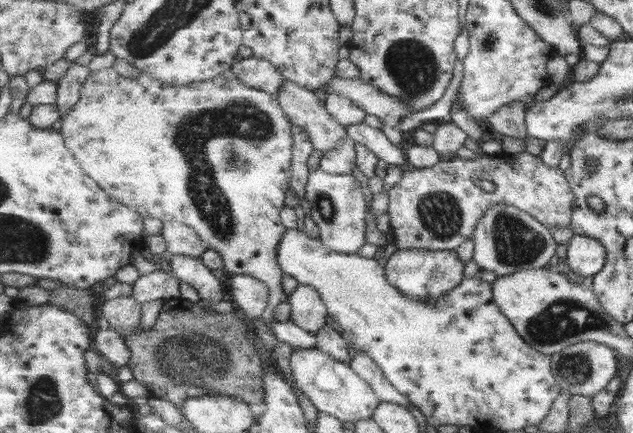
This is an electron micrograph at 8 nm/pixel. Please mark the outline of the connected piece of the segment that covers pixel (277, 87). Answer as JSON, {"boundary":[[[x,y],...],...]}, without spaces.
{"boundary":[[[256,57],[242,58],[233,64],[231,69],[240,81],[254,89],[265,90],[266,93],[278,94],[283,88],[285,77],[270,61]]]}

